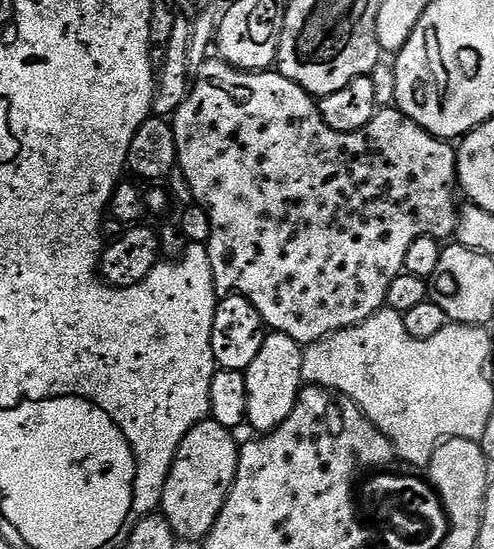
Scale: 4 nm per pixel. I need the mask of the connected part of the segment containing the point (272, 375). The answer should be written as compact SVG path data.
M280 332L264 335L261 350L257 350L257 358L249 362L245 373L247 378L247 424L256 428L256 433L272 432L289 414L293 414L299 393L304 387L303 379L303 349L298 344Z

